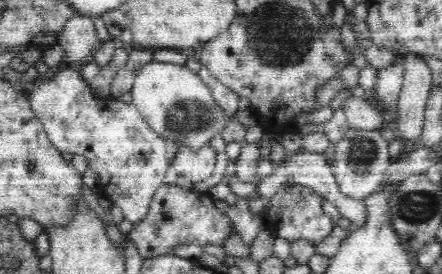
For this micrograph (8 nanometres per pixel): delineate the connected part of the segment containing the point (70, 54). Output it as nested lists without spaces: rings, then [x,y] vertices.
[[[71,16],[58,38],[67,63],[84,63],[95,52],[99,44],[94,21],[89,16]]]

